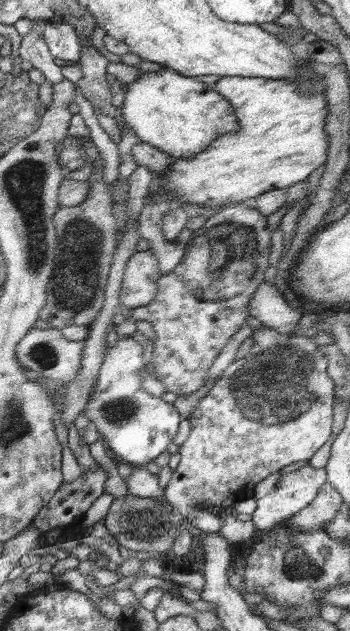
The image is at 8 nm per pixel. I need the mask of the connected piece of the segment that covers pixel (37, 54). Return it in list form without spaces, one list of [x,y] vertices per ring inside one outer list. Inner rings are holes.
[[[32,19],[32,30],[23,36],[20,49],[18,50],[18,59],[32,64],[33,68],[37,68],[46,81],[58,84],[64,80],[64,71],[62,67],[54,63],[54,57],[50,53],[46,41],[41,33],[42,25],[45,23],[42,19]]]

